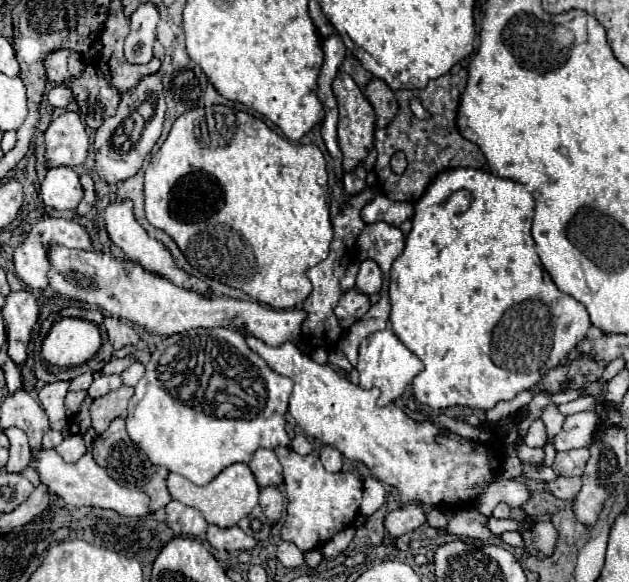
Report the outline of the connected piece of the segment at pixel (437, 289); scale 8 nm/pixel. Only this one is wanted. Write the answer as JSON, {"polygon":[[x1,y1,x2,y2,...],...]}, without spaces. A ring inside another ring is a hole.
{"polygon":[[449,169,447,173,439,173,435,181,427,187,427,193,415,203,415,215,413,215,413,229,407,235,403,253,393,261,391,277,389,277,389,301,391,301,391,325,393,333,399,337,399,341,411,349,425,365,421,373,413,379,413,395,421,405,427,405,431,409,445,409,445,407,469,407,479,411,493,409,499,401,511,401,517,393,533,389,551,369,561,365,569,351,585,337,589,323,587,309,573,299,571,295,561,293,555,283,551,281,549,273,543,269,541,259,535,251,535,241,531,237,531,221,533,221,533,195,525,189,523,183,501,179,491,175,489,171,481,169]]}

